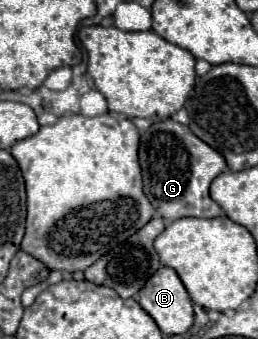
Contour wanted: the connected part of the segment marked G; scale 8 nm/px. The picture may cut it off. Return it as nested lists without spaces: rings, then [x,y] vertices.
[[[171,118],[153,122],[151,128],[141,134],[139,162],[143,170],[145,196],[163,218],[177,220],[185,216],[197,216],[197,218],[221,216],[219,204],[213,202],[209,196],[209,184],[213,182],[215,176],[219,176],[227,168],[225,158],[217,150],[207,146],[203,140],[199,140],[189,130],[189,126],[177,124]]]

